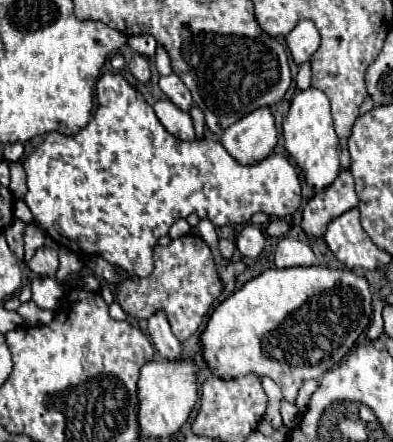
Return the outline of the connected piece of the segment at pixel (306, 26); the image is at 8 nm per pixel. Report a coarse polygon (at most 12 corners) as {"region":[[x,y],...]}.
{"region":[[301,19],[287,35],[297,65],[309,61],[319,47],[319,31]]}

